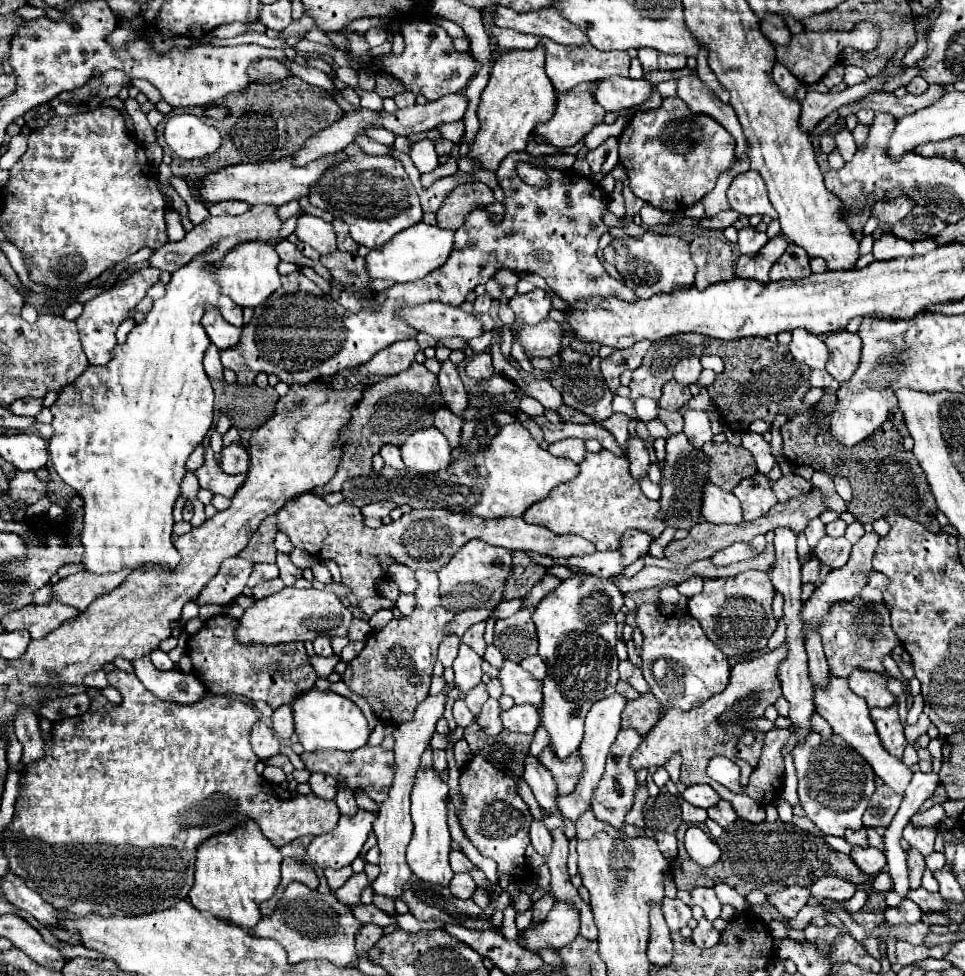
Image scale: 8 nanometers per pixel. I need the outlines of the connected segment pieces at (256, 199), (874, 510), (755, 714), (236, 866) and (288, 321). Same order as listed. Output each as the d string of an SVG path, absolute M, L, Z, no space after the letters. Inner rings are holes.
M345 150L327 154L323 158L317 158L315 162L309 162L307 166L295 166L293 156L275 160L275 162L263 162L263 164L237 164L229 166L219 172L211 172L203 178L203 184L199 188L201 200L205 202L223 202L223 200L245 200L249 204L275 204L281 206L289 200L301 200L311 192L311 186L319 182L319 178L331 170L331 166L343 162L347 158Z
M795 416L781 426L783 448L789 462L797 466L811 466L815 472L825 472L831 478L843 476L853 488L853 500L847 502L847 512L851 512L861 524L881 518L889 508L899 508L909 518L921 522L931 532L941 532L937 522L937 502L929 490L925 474L913 456L903 448L903 436L887 420L871 438L863 440L851 450L843 450L829 434L829 422L811 422L805 416Z
M783 642L779 648L745 660L745 662L737 662L731 668L731 682L725 688L725 692L713 696L711 700L707 700L703 706L693 708L693 710L667 710L659 722L651 728L651 732L643 738L639 750L635 750L635 754L631 756L631 766L635 770L639 768L649 768L649 766L663 766L669 756L673 756L675 752L681 754L683 758L683 766L681 766L681 782L685 786L693 786L693 784L709 784L711 788L717 790L717 794L731 802L731 806L735 808L737 816L741 820L747 822L763 822L765 820L765 806L755 802L749 796L743 794L733 794L727 788L717 788L717 782L713 778L707 776L705 768L707 762L713 756L727 756L731 760L735 760L741 766L741 786L747 786L749 782L749 774L755 770L753 766L747 766L747 762L743 762L741 758L735 756L735 748L739 744L739 738L747 732L745 722L753 720L753 718L761 718L765 708L775 704L775 700L781 696L781 688L779 688L779 678L777 678L777 670L779 670L779 662L783 662L783 658L787 658L787 642Z
M251 820L239 830L233 828L229 834L213 836L197 850L195 884L189 890L189 902L201 912L209 912L235 926L251 930L261 920L259 904L269 900L281 882L281 860L279 850Z
M527 152L509 154L497 170L497 180L504 193L505 214L501 222L493 222L489 212L471 212L455 234L449 260L439 270L433 270L427 278L395 284L389 290L377 292L375 302L379 302L379 310L361 308L359 312L343 308L299 270L283 276L283 288L259 304L253 320L243 326L241 342L221 352L223 368L237 374L237 384L251 386L259 372L275 374L285 384L307 384L315 378L361 366L393 342L417 336L417 330L411 330L411 326L399 318L403 306L421 306L427 302L461 306L477 284L487 284L501 268L519 274L539 274L569 306L595 296L635 302L637 294L625 282L611 278L597 260L597 242L609 232L609 226L603 224L603 214L609 210L609 196L575 170L561 172L551 168L551 172L547 170L551 176L549 186L527 186L515 172L515 164L519 162L545 164Z

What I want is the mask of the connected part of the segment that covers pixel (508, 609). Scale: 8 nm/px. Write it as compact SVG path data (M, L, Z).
M523 596L523 598L513 598L513 600L503 600L503 602L495 608L495 612L493 612L491 616L493 616L493 618L507 618L507 616L515 614L515 612L523 606L525 600L527 600L527 596Z

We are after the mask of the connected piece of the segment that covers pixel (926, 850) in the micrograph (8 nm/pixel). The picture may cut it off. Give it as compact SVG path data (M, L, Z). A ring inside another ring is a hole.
M911 824L903 830L903 838L911 848L917 848L923 856L931 854L934 851L934 843L937 837L935 826L916 827Z

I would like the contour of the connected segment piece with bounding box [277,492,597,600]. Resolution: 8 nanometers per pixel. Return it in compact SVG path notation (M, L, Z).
M309 492L299 496L293 504L283 506L277 512L277 526L289 536L293 546L307 550L319 560L333 560L341 568L343 584L349 586L359 600L377 596L375 584L379 578L387 576L391 558L409 566L411 570L439 570L451 560L451 556L469 540L479 538L493 546L503 546L507 550L527 550L545 554L551 558L571 558L593 554L597 548L593 542L587 542L583 536L565 534L557 536L543 526L527 524L523 518L493 518L483 520L471 514L455 514L445 508L433 510L413 510L403 514L391 524L379 528L369 528L363 522L363 514L351 502L339 502L329 506L321 496Z

